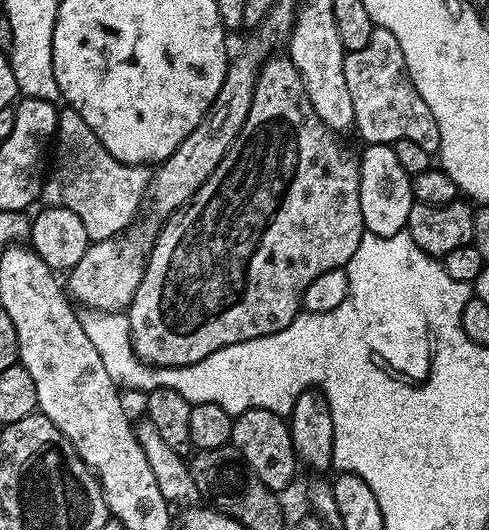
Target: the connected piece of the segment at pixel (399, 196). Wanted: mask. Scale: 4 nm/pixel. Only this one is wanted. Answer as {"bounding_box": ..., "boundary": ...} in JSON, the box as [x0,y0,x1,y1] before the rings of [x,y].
{"bounding_box":[359,144,414,238],"boundary":[[[368,144],[363,147],[364,155],[359,155],[360,164],[360,203],[364,229],[369,234],[389,238],[401,233],[407,227],[410,208],[414,201],[412,196],[412,179],[398,164],[391,145]]]}

